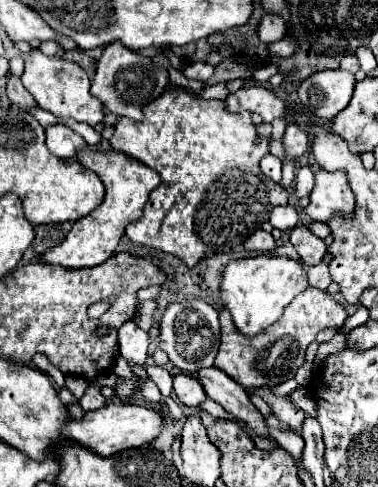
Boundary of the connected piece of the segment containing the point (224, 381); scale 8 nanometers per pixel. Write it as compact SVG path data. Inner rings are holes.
M217 367L211 369L201 369L199 371L199 381L205 389L205 393L217 401L219 405L223 405L229 413L233 413L235 417L239 417L241 421L247 423L249 429L255 431L255 435L259 437L267 437L267 425L265 419L261 417L261 413L255 409L255 405L249 401L247 391L235 383L227 373L223 373Z

